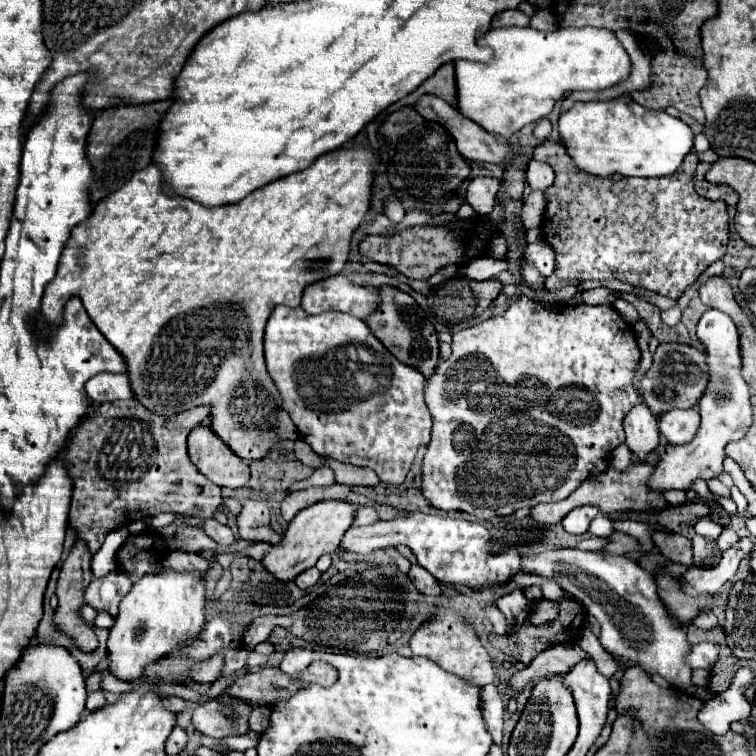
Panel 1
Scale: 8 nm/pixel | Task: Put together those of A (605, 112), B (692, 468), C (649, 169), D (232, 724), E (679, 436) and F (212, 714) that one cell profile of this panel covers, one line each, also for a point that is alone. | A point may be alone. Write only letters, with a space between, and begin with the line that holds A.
A C
B
D F
E

